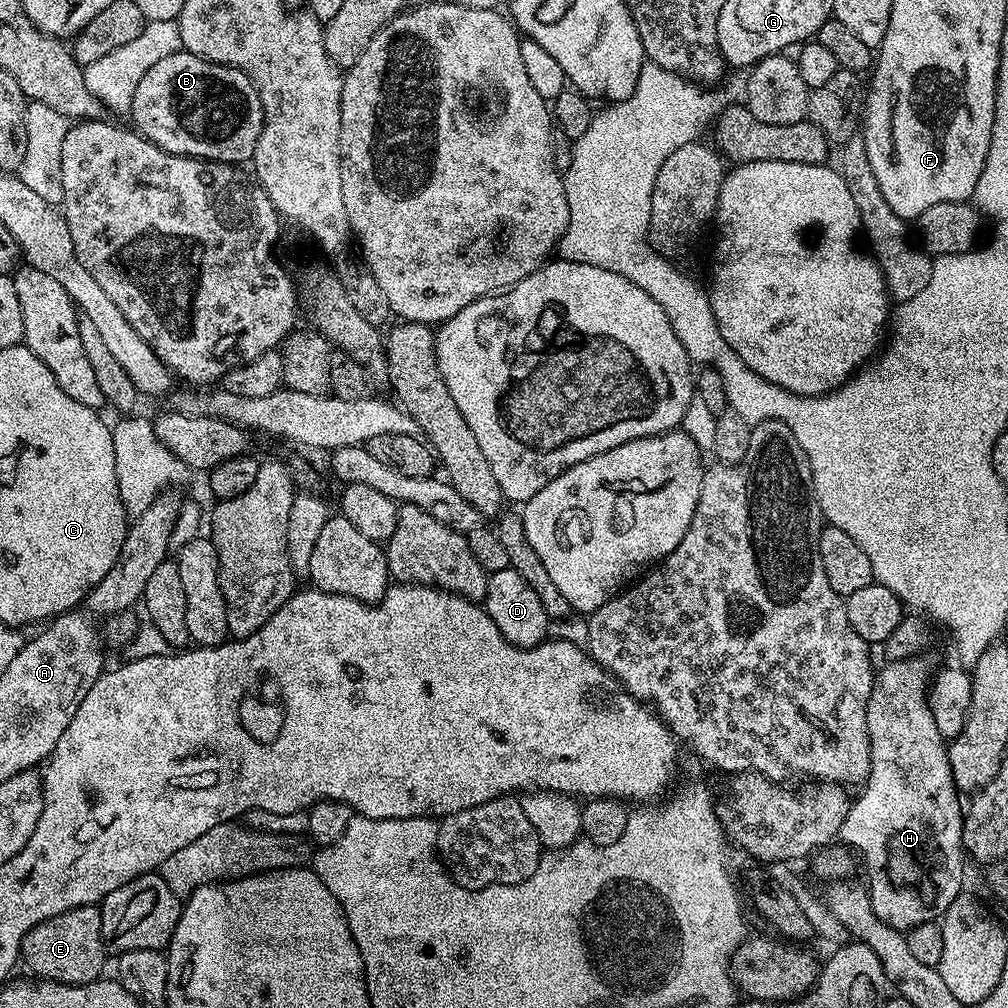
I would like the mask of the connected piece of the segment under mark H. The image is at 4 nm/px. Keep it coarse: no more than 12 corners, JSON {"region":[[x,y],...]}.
{"region":[[924,658],[875,673],[839,839],[907,930],[964,884],[964,814]]}

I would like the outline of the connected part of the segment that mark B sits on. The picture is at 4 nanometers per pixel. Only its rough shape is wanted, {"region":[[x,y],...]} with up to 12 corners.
{"region":[[183,50],[134,90],[135,131],[185,132],[251,161],[264,125],[245,72]]}

